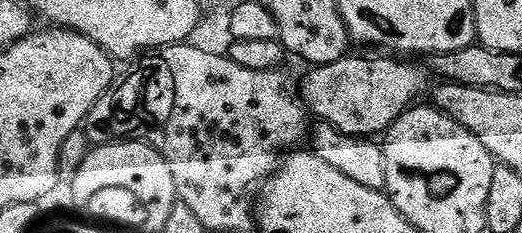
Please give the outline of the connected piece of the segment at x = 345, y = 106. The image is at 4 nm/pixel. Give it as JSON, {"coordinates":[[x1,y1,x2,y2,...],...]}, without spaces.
{"coordinates":[[344,57,320,67,312,66,308,70,311,72,303,79,303,87,301,83,303,105,316,120,337,128,343,135,382,136,426,89,428,72,424,68,423,72,421,68,414,67,411,64,414,62,400,61,395,57,351,58]]}

